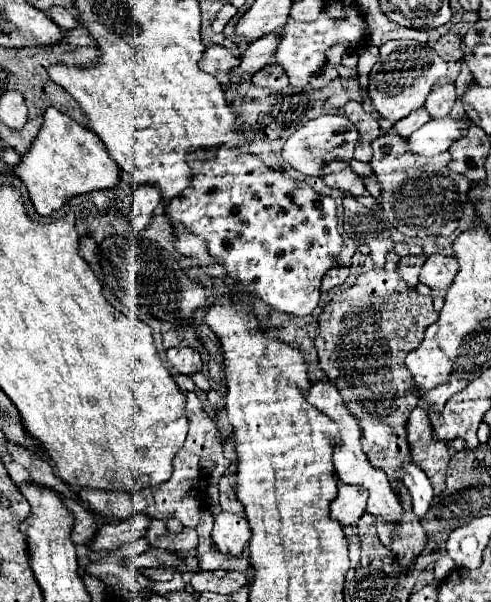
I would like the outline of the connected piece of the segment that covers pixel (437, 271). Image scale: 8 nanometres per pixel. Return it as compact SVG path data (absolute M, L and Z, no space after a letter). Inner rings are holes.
M431 255L425 261L425 267L421 267L421 283L425 283L433 293L445 293L455 275L459 271L459 263L455 257L445 255Z

